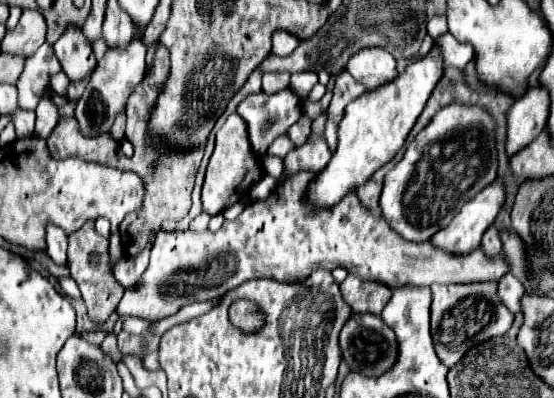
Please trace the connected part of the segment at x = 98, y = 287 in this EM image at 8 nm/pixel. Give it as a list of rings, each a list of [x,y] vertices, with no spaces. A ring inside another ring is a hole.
[[[87,221],[79,231],[69,235],[69,249],[67,249],[67,267],[71,271],[71,277],[75,279],[75,283],[79,285],[83,303],[87,305],[87,313],[89,319],[93,323],[105,323],[109,319],[109,315],[117,309],[121,297],[123,297],[123,287],[115,281],[115,277],[111,275],[111,267],[109,267],[109,239],[97,235],[95,231],[95,223]],[[97,253],[99,255],[99,263],[91,263],[91,255]]]

